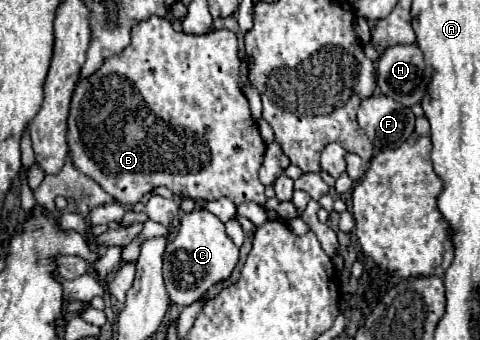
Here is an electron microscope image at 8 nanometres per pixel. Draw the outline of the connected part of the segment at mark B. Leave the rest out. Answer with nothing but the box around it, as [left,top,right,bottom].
[68,16,264,204]

